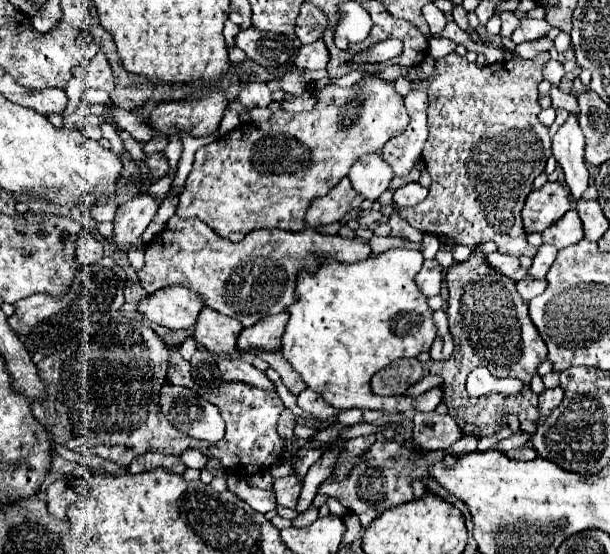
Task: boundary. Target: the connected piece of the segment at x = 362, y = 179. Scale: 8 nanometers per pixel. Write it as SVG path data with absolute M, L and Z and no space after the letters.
M371 154L361 158L361 162L355 162L349 172L353 190L365 200L377 200L389 188L391 178L393 170L381 158L381 154Z

